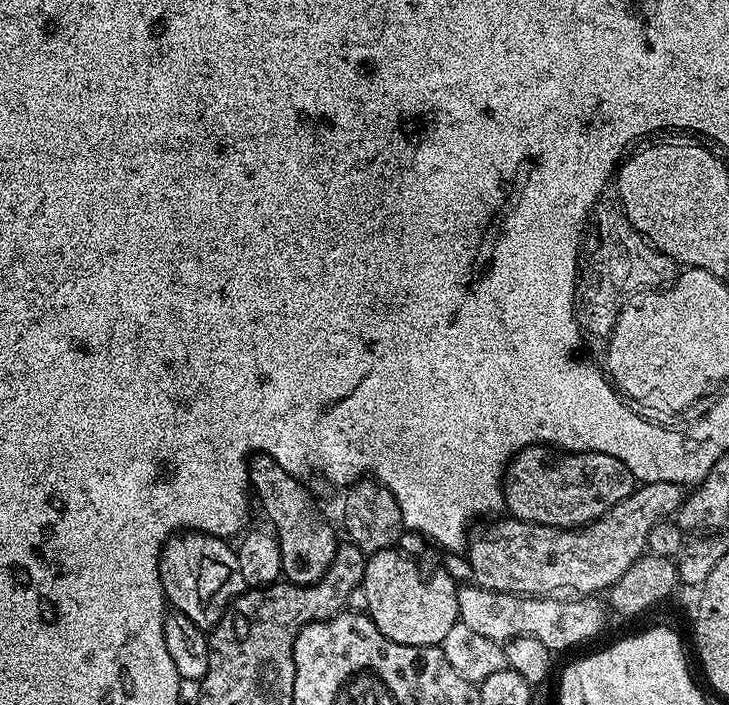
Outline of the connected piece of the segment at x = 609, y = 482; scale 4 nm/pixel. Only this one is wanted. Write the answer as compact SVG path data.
M544 446L521 448L505 467L504 508L515 519L555 528L578 528L597 520L635 492L638 481L618 458L605 452L566 452L551 456Z

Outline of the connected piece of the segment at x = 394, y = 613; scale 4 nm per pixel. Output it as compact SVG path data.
M391 546L389 548L381 550L381 552L376 552L367 557L365 566L364 566L364 583L362 585L362 593L364 592L364 600L368 603L368 608L366 607L366 614L368 617L374 621L382 634L387 640L393 640L394 642L402 642L406 646L430 646L431 644L440 646L443 645L446 634L450 634L450 626L454 626L458 623L460 615L458 614L458 594L456 593L458 584L457 581L454 582L450 577L447 576L444 572L436 572L433 576L424 577L420 573L420 568L407 556L404 552L399 552L396 546Z

